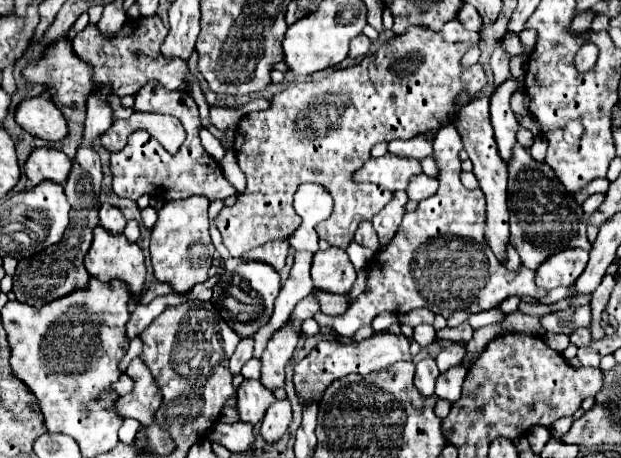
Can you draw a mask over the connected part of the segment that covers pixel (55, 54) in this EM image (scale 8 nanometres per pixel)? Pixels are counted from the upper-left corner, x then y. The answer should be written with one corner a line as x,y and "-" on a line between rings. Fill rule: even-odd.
61,39
59,43
51,45
47,55
39,63
25,67
23,73
29,81
45,83
49,87
49,95
53,95
61,105
75,107
79,111
85,109
85,101
91,93
91,69
87,69
87,65
83,65
83,61
79,61
79,57
75,57
75,53
71,53
69,39

